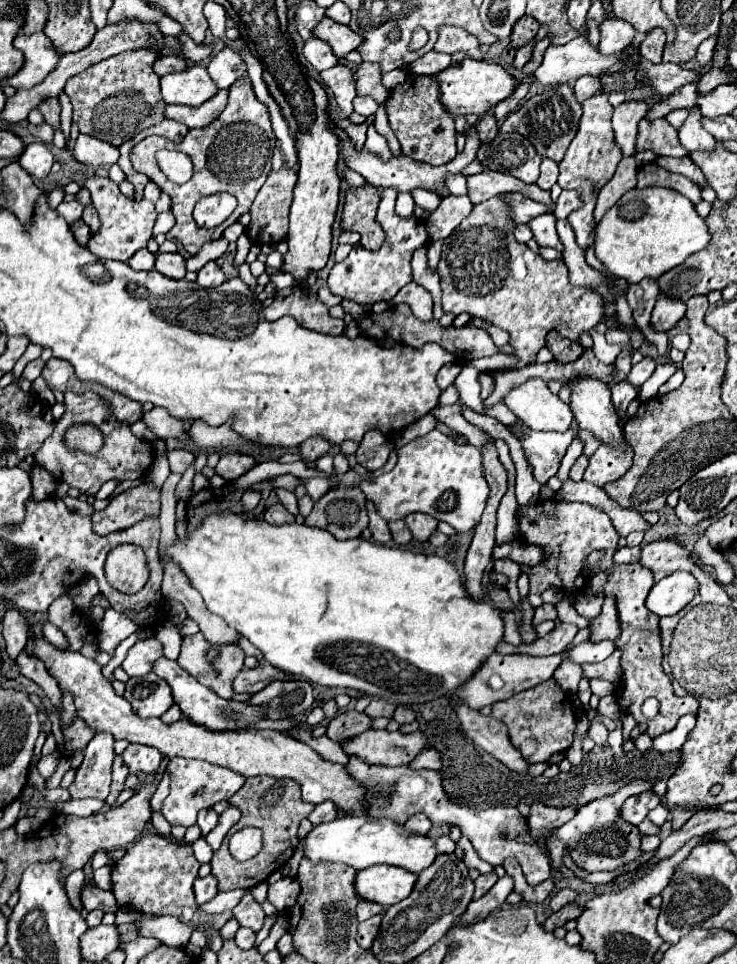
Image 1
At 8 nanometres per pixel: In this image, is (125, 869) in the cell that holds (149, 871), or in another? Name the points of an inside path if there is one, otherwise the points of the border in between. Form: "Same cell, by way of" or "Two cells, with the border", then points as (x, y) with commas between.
Same cell, by way of (138, 877)

